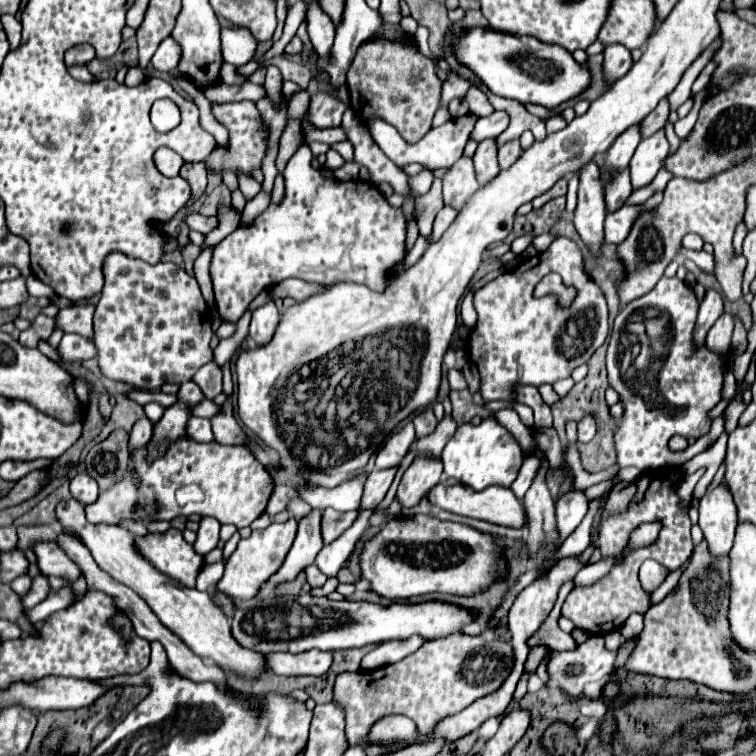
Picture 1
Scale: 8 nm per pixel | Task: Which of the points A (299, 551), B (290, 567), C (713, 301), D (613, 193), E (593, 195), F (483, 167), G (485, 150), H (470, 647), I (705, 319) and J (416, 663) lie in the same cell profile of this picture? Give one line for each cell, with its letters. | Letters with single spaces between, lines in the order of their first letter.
A B
C I
D
E
F G
H J

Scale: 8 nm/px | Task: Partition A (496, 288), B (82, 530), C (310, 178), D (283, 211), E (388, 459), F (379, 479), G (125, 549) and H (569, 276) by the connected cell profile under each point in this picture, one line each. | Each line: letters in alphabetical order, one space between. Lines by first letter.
A H
B G
C D
E
F

